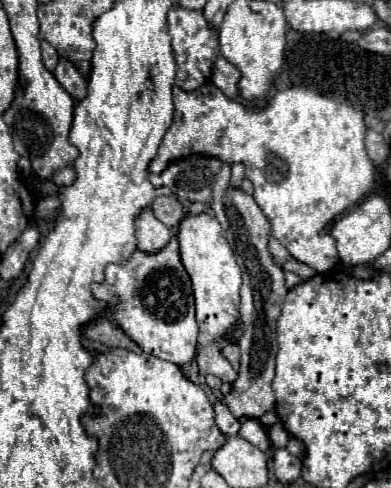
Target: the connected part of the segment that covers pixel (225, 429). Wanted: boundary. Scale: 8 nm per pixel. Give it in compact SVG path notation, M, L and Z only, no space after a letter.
M217 402L213 407L219 430L221 430L225 436L237 436L237 434L239 434L239 428L241 428L241 422L239 422L237 418L233 418L233 414L229 414L229 410L227 410L225 404Z

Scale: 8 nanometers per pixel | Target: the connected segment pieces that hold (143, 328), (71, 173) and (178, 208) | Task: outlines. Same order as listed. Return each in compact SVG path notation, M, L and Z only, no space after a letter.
M177 234L155 254L135 250L125 262L109 264L105 268L105 280L91 284L95 300L109 304L119 328L139 344L145 354L153 354L161 360L175 362L179 366L189 364L197 350L197 320L191 280L181 264Z
M65 168L65 170L55 172L53 182L55 182L57 186L71 186L71 184L75 182L75 170L73 170L73 168Z
M159 196L153 200L151 204L151 210L155 212L155 218L159 218L165 226L169 228L177 228L181 218L183 218L183 206L181 202L177 200L177 196Z

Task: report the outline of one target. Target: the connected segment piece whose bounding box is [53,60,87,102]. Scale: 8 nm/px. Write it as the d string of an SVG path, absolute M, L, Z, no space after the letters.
M59 60L53 76L69 92L69 96L75 102L79 102L87 96L87 82L83 80L83 76L77 72L77 68L69 60Z

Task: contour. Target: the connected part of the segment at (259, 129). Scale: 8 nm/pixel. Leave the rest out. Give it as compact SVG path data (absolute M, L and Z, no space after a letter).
M207 82L201 88L197 88L195 92L185 92L185 90L181 90L181 88L175 86L173 88L173 102L175 102L175 118L173 118L173 124L171 124L171 128L167 130L167 134L165 134L165 138L161 142L159 154L149 162L149 172L161 174L169 164L173 164L177 160L183 160L183 158L189 158L189 156L199 156L199 154L201 156L209 156L209 158L219 158L225 164L243 162L245 164L245 178L249 178L253 182L253 186L255 186L255 202L259 204L259 208L263 210L263 214L271 222L271 236L275 236L299 262L315 268L317 272L329 272L329 270L333 270L335 268L335 262L337 262L337 248L335 248L333 236L329 234L331 224L333 224L335 216L339 216L345 208L349 208L349 206L357 204L361 198L365 198L371 192L371 186L373 186L373 180L375 180L375 166L373 166L373 162L369 160L369 156L365 152L365 132L367 132L367 128L364 122L363 112L351 108L350 105L337 100L337 98L333 98L331 95L309 90L305 86L289 86L287 90L277 90L265 104L247 106L243 102L237 102L237 100L227 98L213 82Z

